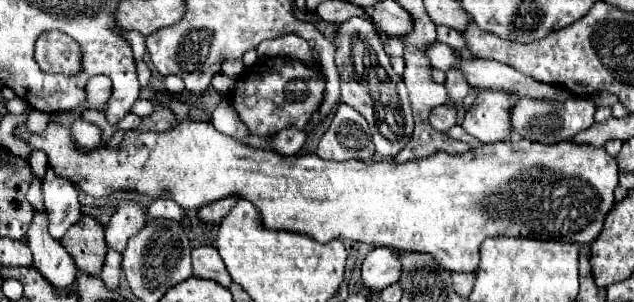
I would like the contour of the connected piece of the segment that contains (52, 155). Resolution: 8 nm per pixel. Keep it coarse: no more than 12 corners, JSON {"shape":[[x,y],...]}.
{"shape":[[168,102],[168,132],[84,152],[16,138],[82,192],[426,252],[492,236],[590,244],[618,162],[502,140],[396,162],[280,156]]}

